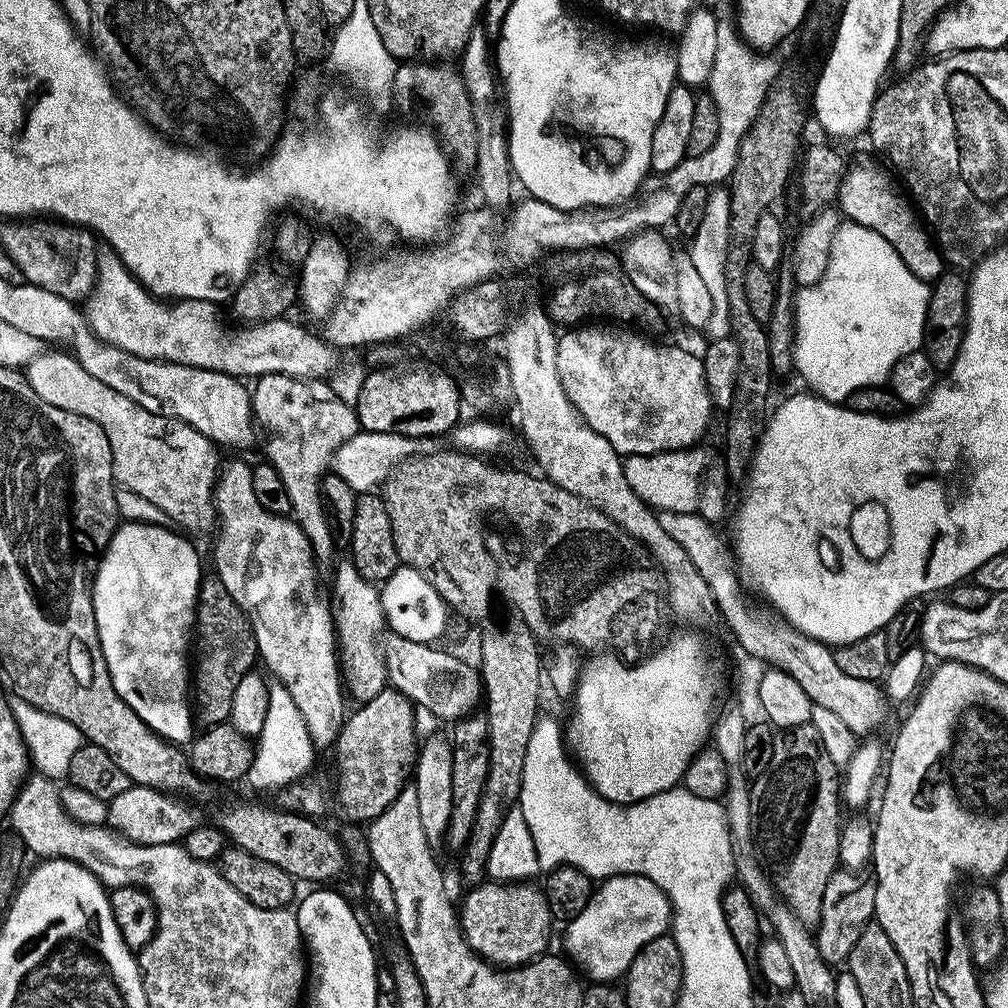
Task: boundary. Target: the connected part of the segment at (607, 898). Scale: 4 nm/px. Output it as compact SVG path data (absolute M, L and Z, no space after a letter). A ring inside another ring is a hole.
M640 876L610 877L593 891L592 900L567 925L567 959L597 985L613 985L628 975L634 958L650 942L669 935L674 909L668 893L653 880Z

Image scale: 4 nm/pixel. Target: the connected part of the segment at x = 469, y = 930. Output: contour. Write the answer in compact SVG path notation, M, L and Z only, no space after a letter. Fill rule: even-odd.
M484 882L473 887L464 900L464 912L462 908L458 916L464 937L477 956L501 970L521 968L549 951L554 919L545 893L534 885L532 882Z

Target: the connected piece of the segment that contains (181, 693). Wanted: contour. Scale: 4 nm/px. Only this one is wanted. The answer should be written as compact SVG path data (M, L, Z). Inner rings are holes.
M135 522L121 523L116 536L110 542L104 559L100 561L100 569L96 572L96 578L92 586L92 601L94 602L94 614L97 618L98 634L101 638L102 654L106 658L106 666L110 670L110 678L114 682L114 690L146 722L146 726L152 732L156 732L163 740L177 746L188 746L193 743L194 731L192 732L192 720L194 724L194 708L190 703L190 656L188 660L188 643L193 643L194 629L198 624L198 605L200 602L200 586L205 579L206 573L200 569L200 556L196 548L188 540L179 536L179 531L171 532L168 528L160 528L159 523L138 524Z

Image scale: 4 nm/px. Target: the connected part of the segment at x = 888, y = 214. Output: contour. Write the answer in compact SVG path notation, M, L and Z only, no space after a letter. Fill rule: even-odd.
M853 167L843 179L838 204L843 215L851 223L860 224L864 228L874 230L882 238L886 238L886 242L890 242L890 246L894 246L894 250L902 254L902 262L919 280L936 282L945 275L945 253L938 247L933 233L931 231L928 233L916 221L914 213L908 212L905 216L900 216L900 200L896 197L895 190L890 185L884 184L883 178L874 169L854 169Z

